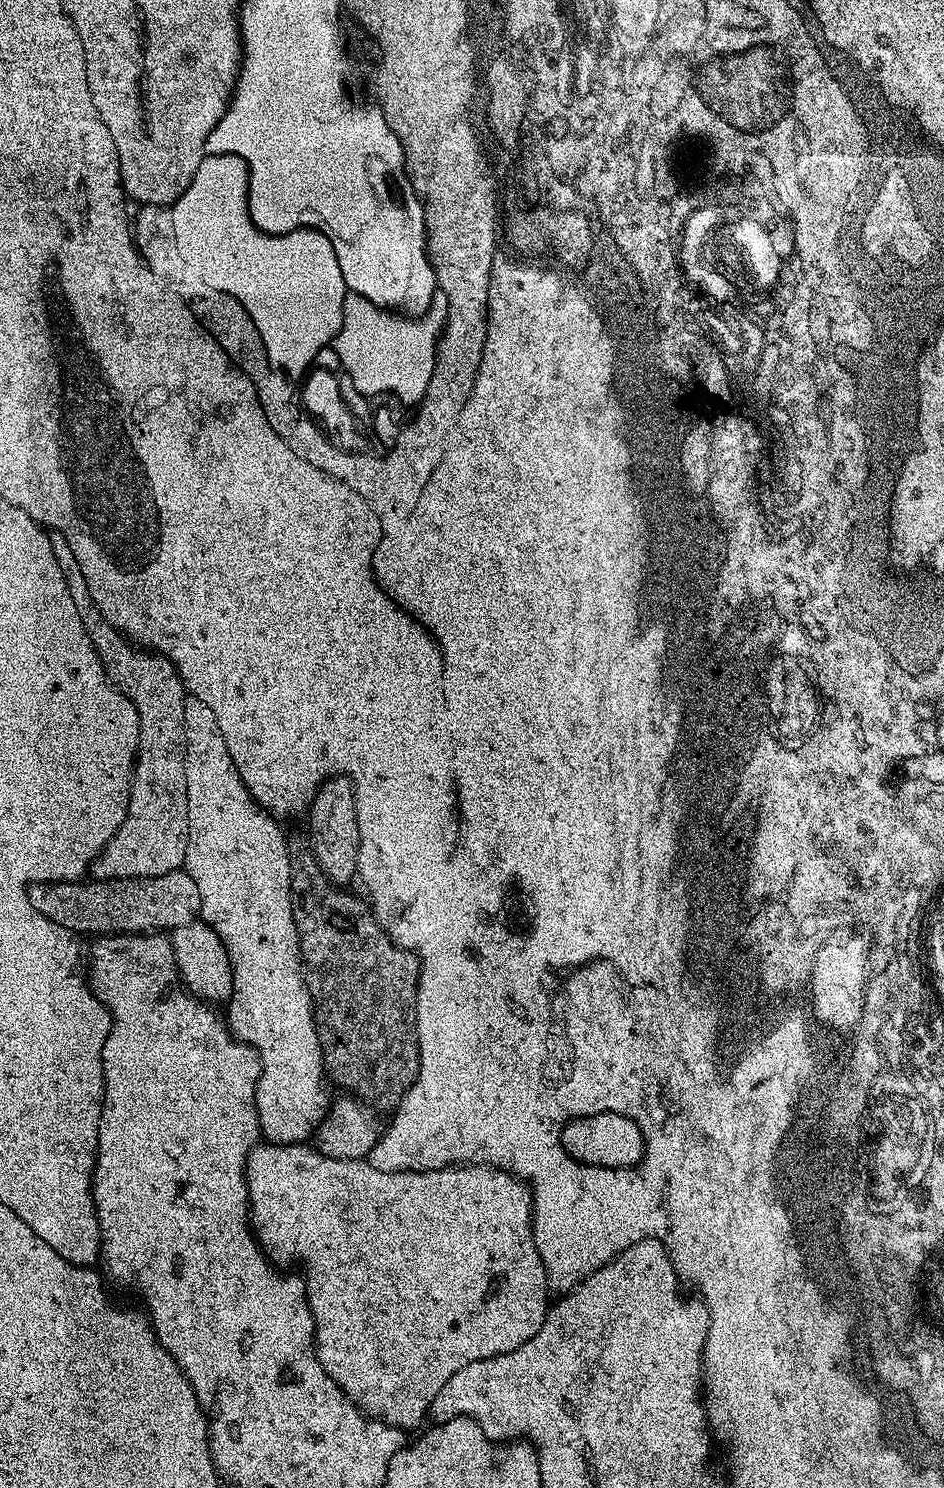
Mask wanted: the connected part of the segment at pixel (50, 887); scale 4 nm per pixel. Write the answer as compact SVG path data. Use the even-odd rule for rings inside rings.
M179 870L168 874L162 874L161 877L142 877L140 879L116 880L107 883L99 883L95 887L87 887L82 882L65 882L63 884L34 884L28 889L28 901L35 915L46 918L50 922L54 922L58 926L62 926L66 930L77 934L85 934L84 932L96 932L92 934L152 934L157 930L171 930L178 926L186 926L193 923L200 915L200 895L198 894L198 886L194 886L194 878L190 872Z

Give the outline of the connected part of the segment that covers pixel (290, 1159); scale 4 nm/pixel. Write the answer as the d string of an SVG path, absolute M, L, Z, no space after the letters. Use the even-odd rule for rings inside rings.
M261 1142L253 1148L250 1155L248 1155L246 1170L244 1171L246 1174L246 1186L248 1187L250 1227L256 1237L256 1241L260 1243L260 1249L263 1250L264 1255L268 1257L273 1265L301 1264L304 1267L302 1275L305 1281L307 1281L306 1299L316 1319L316 1357L320 1359L320 1364L326 1370L326 1374L330 1378L334 1378L334 1382L338 1382L340 1389L360 1407L361 1412L367 1414L369 1417L382 1420L386 1424L392 1424L395 1428L409 1430L408 1428L414 1427L415 1424L422 1423L424 1418L426 1420L434 1398L438 1397L438 1392L442 1390L443 1384L450 1381L450 1378L454 1377L454 1374L458 1373L458 1370L461 1370L464 1366L469 1366L472 1362L494 1358L492 1352L484 1352L484 1340L492 1340L492 1348L496 1348L496 1353L502 1355L508 1351L517 1350L524 1342L529 1342L530 1338L534 1337L532 1328L528 1328L528 1320L532 1320L532 1276L504 1276L504 1244L484 1244L484 1236L488 1236L488 1232L492 1232L492 1240L536 1240L534 1221L528 1216L528 1193L526 1193L520 1184L516 1184L515 1180L510 1180L507 1176L500 1175L499 1172L481 1171L472 1164L439 1168L438 1170L430 1170L429 1172L387 1172L386 1170L374 1170L374 1166L368 1163L367 1159L335 1160L317 1151L315 1147L310 1146L310 1148L307 1148L308 1146L304 1142L299 1144ZM480 1268L484 1268L484 1276L476 1276L476 1272L480 1272ZM492 1268L500 1268L500 1276L496 1276L496 1272L492 1272ZM512 1320L516 1320L516 1324L520 1324L520 1320L524 1320L524 1336L520 1336L520 1332L516 1332L516 1328L512 1328Z

